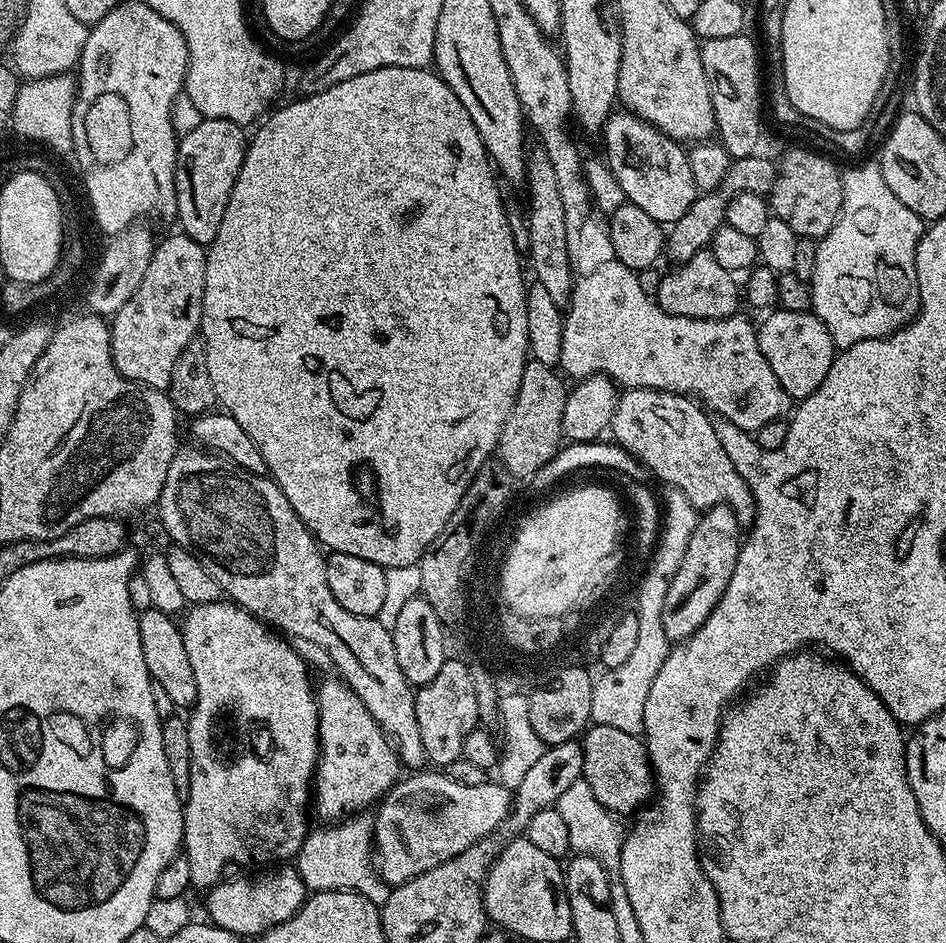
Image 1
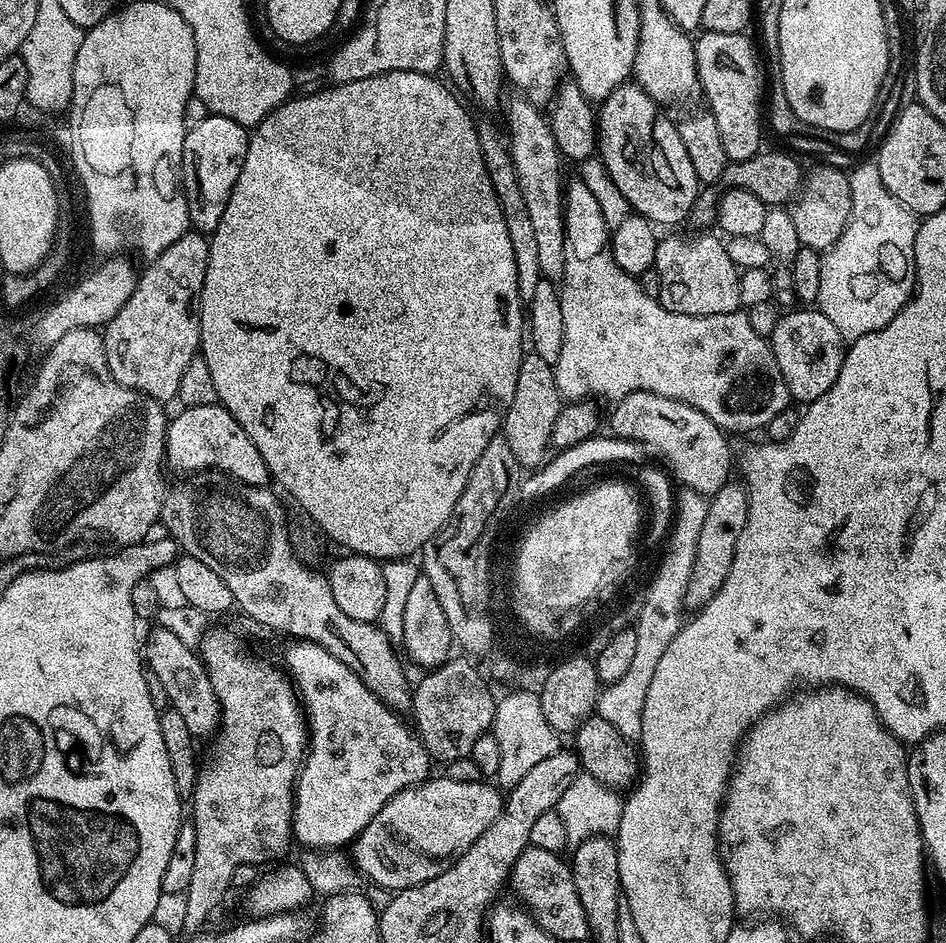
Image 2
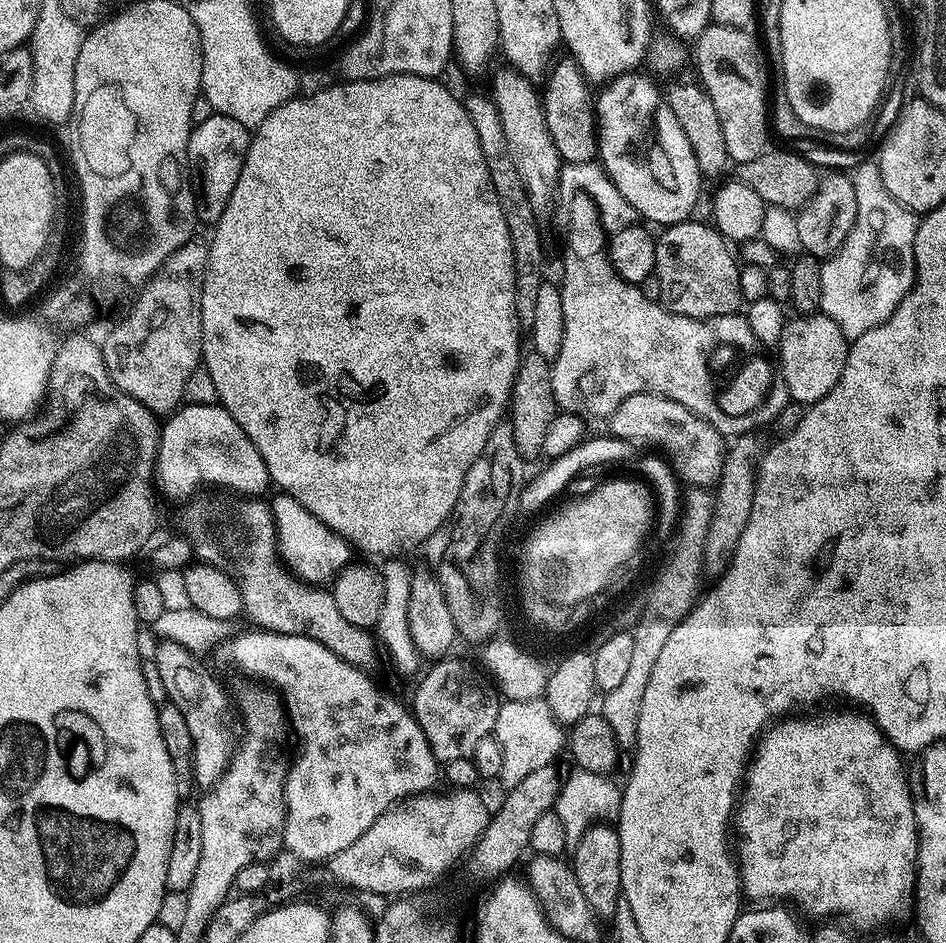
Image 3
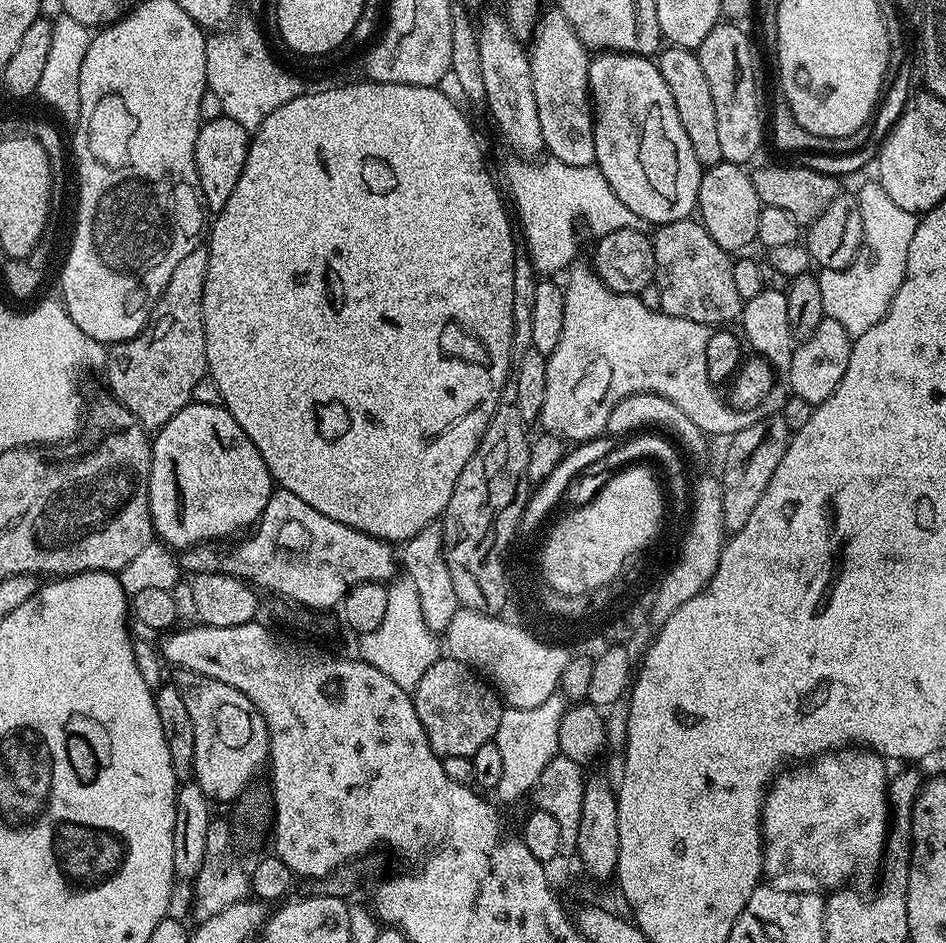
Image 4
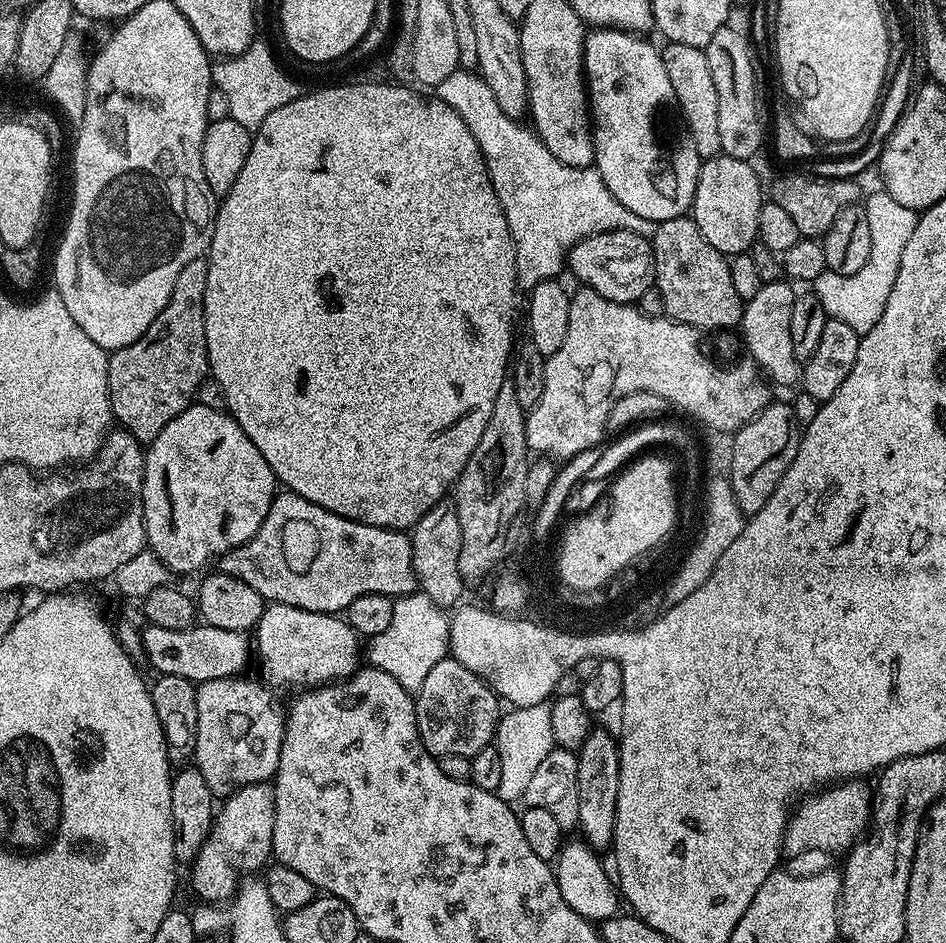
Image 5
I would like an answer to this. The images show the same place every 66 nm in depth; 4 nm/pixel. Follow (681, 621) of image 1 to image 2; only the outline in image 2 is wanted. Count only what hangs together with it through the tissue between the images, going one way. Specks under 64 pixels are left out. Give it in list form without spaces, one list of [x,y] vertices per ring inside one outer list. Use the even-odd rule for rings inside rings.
[[[729,482],[718,489],[710,498],[706,510],[706,522],[702,525],[702,534],[698,536],[698,554],[694,554],[694,570],[690,570],[690,582],[684,595],[684,606],[688,610],[699,610],[726,582],[742,526],[748,521],[748,489],[743,483]]]

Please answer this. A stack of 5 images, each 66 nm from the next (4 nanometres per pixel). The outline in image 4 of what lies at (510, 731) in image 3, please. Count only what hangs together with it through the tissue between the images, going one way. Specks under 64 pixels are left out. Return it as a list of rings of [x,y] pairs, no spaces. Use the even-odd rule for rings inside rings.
[[[560,694],[546,698],[542,706],[505,707],[502,722],[498,722],[494,741],[498,751],[502,753],[502,779],[498,781],[498,786],[494,790],[497,801],[505,800],[506,803],[512,804],[526,792],[531,793],[535,789],[538,778],[542,778],[542,770],[550,766],[550,762],[560,751],[558,726],[564,716],[565,707],[566,701]]]

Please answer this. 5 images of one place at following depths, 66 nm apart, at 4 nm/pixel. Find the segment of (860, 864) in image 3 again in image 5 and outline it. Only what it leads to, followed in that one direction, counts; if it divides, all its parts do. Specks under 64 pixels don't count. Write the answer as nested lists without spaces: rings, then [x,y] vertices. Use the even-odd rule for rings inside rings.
[[[853,778],[821,787],[815,794],[805,795],[789,815],[784,830],[783,851],[792,856],[800,856],[803,852],[847,853],[865,835],[872,819],[874,792],[864,783],[863,779]]]

